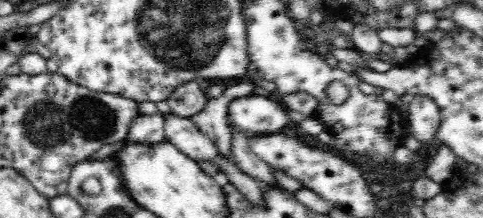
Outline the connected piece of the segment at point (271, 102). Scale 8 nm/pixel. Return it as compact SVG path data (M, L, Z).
M253 94L233 98L227 106L229 120L249 136L283 134L289 128L289 110L275 96Z

